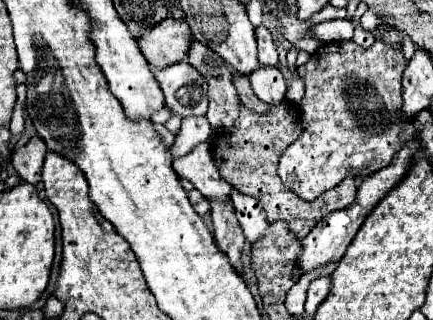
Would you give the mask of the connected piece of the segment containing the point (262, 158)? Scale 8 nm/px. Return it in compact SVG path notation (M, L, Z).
M278 104L270 106L268 114L254 114L246 106L240 106L240 118L232 130L232 134L220 134L212 146L214 150L214 160L218 164L218 170L222 178L234 186L238 192L260 198L264 204L264 210L268 214L268 222L276 220L286 220L290 224L290 230L298 236L304 238L326 214L332 214L334 210L342 210L354 202L358 186L354 178L346 178L340 182L334 190L328 190L326 194L318 196L314 202L306 202L298 198L294 192L286 190L282 180L278 178L278 160L282 152L302 134L302 122L300 114L296 108Z

